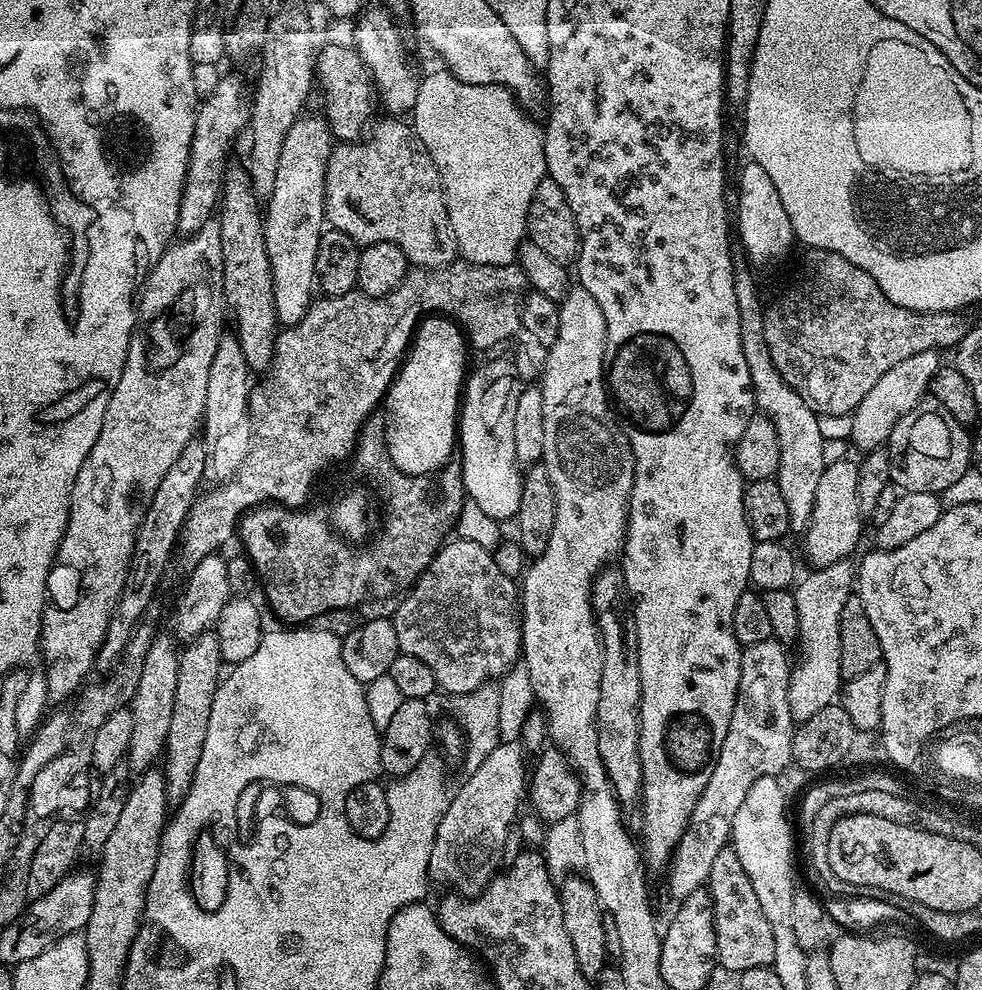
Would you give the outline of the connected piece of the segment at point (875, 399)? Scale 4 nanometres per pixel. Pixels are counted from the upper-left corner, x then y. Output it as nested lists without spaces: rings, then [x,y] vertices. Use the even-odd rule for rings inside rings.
[[[935,348],[922,350],[922,354],[913,354],[911,358],[898,362],[898,366],[886,370],[886,374],[882,374],[882,378],[874,382],[870,394],[866,394],[866,398],[862,398],[855,412],[851,413],[850,444],[860,448],[861,453],[873,452],[876,448],[885,447],[897,422],[929,395],[932,380],[937,370],[942,367],[940,356],[941,353]]]

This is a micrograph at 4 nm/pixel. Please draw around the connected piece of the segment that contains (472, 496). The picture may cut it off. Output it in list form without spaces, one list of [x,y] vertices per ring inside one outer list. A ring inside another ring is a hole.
[[[511,359],[486,361],[473,376],[471,373],[467,377],[462,411],[458,416],[458,452],[462,457],[467,499],[481,507],[485,514],[490,514],[490,518],[501,522],[511,521],[518,510],[518,502],[522,502],[522,466],[514,454],[514,409],[518,407],[518,394],[522,387],[519,378],[518,369]]]

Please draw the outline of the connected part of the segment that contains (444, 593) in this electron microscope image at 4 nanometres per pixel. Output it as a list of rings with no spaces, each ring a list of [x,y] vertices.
[[[449,539],[408,589],[391,618],[401,653],[418,658],[418,662],[434,673],[437,685],[452,696],[470,694],[470,690],[478,690],[478,686],[499,681],[515,668],[522,656],[518,584],[500,569],[499,562],[492,556],[495,555],[489,549],[477,546],[475,542]]]

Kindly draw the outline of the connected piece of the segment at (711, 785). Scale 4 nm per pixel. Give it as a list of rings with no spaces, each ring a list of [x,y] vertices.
[[[779,639],[758,642],[754,646],[744,648],[740,653],[740,677],[738,678],[738,694],[734,702],[734,714],[730,718],[730,726],[726,730],[726,739],[722,742],[722,750],[716,756],[716,763],[710,770],[710,782],[706,782],[706,790],[694,802],[694,810],[688,819],[686,830],[672,852],[672,861],[666,869],[668,875],[668,892],[673,901],[679,902],[694,890],[705,887],[708,883],[710,866],[714,866],[714,858],[718,858],[718,850],[729,847],[732,838],[734,817],[742,807],[750,786],[758,782],[758,778],[767,776],[779,777],[784,767],[792,764],[792,734],[794,721],[790,714],[788,702],[788,673],[790,671],[790,652]]]

